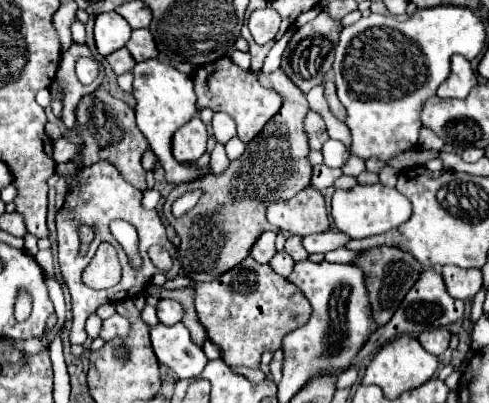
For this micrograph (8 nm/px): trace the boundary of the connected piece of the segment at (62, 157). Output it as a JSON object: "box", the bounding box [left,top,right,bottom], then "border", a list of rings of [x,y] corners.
{"box":[53,138,82,166],"border":[[[60,138],[53,143],[54,162],[56,166],[71,160],[78,152],[82,150],[82,143],[77,145],[67,142],[64,138]]]}

